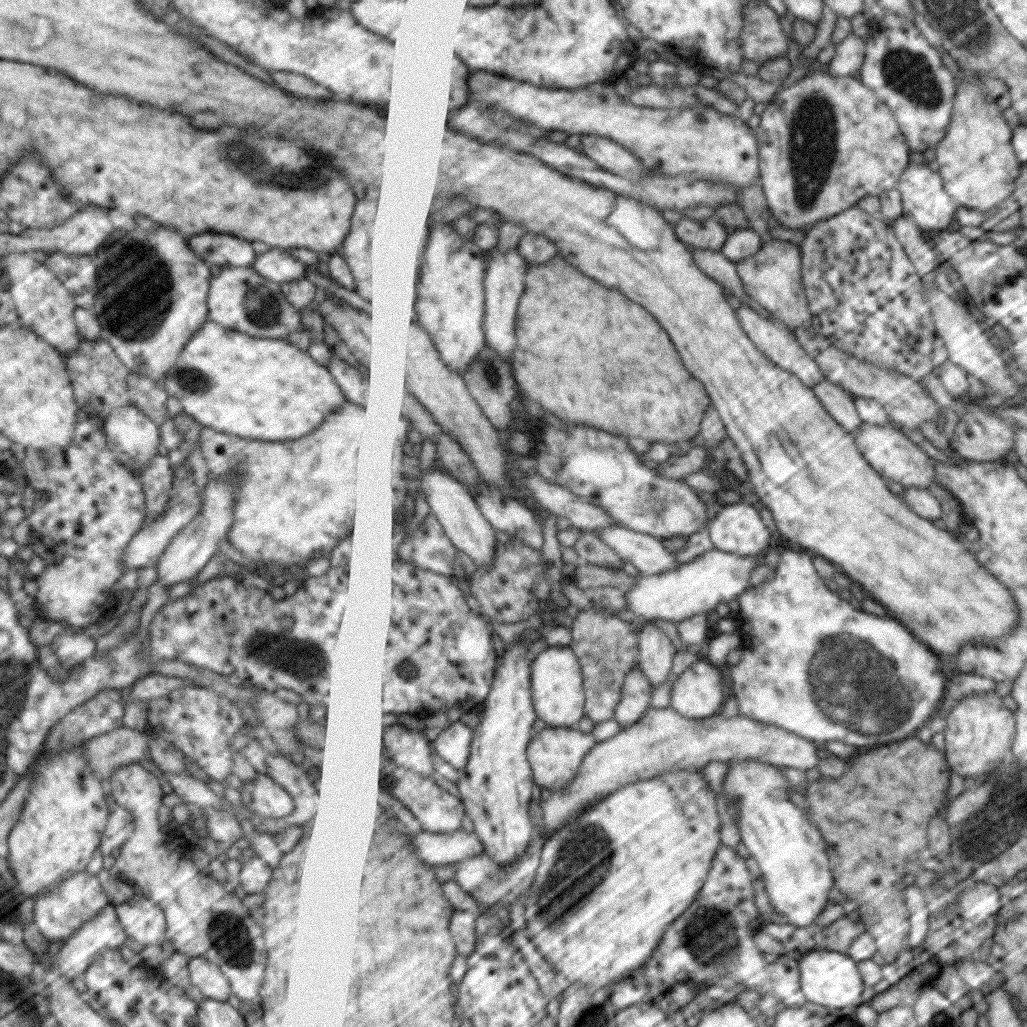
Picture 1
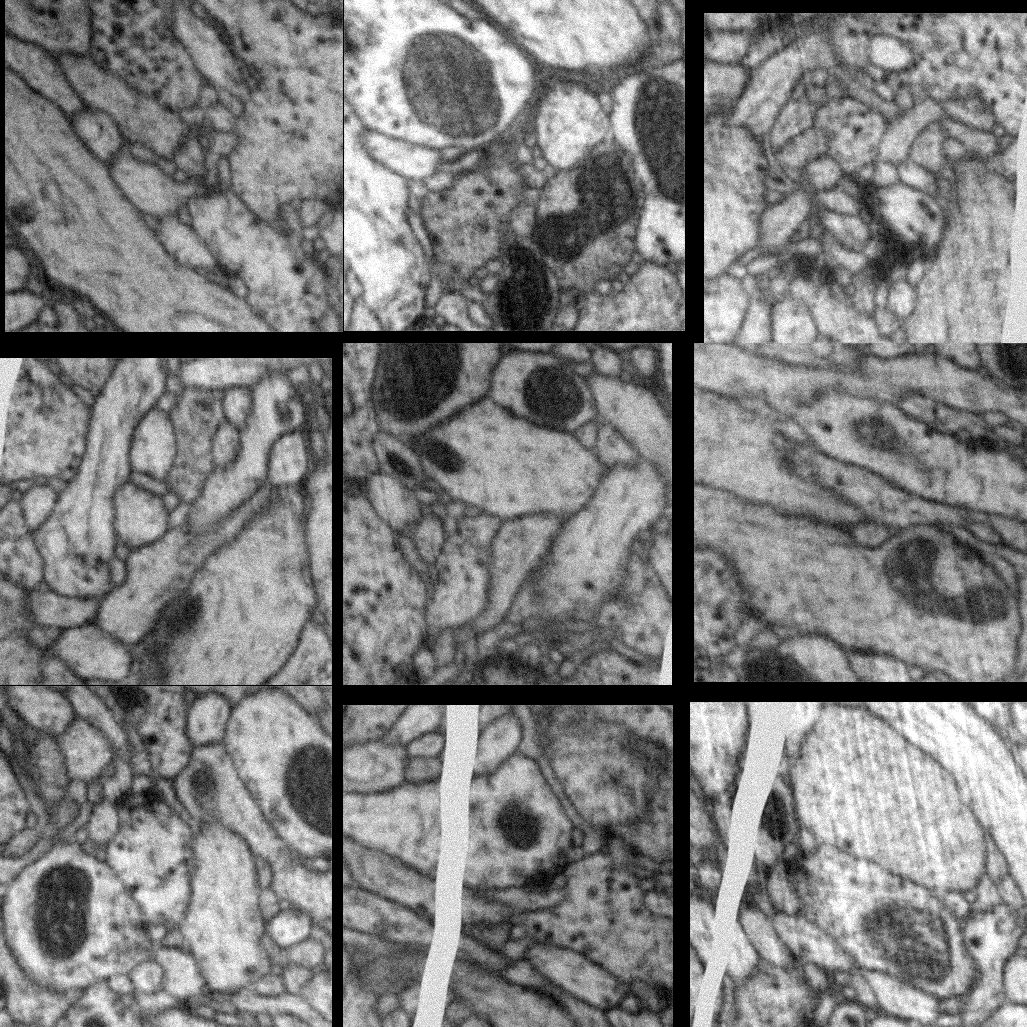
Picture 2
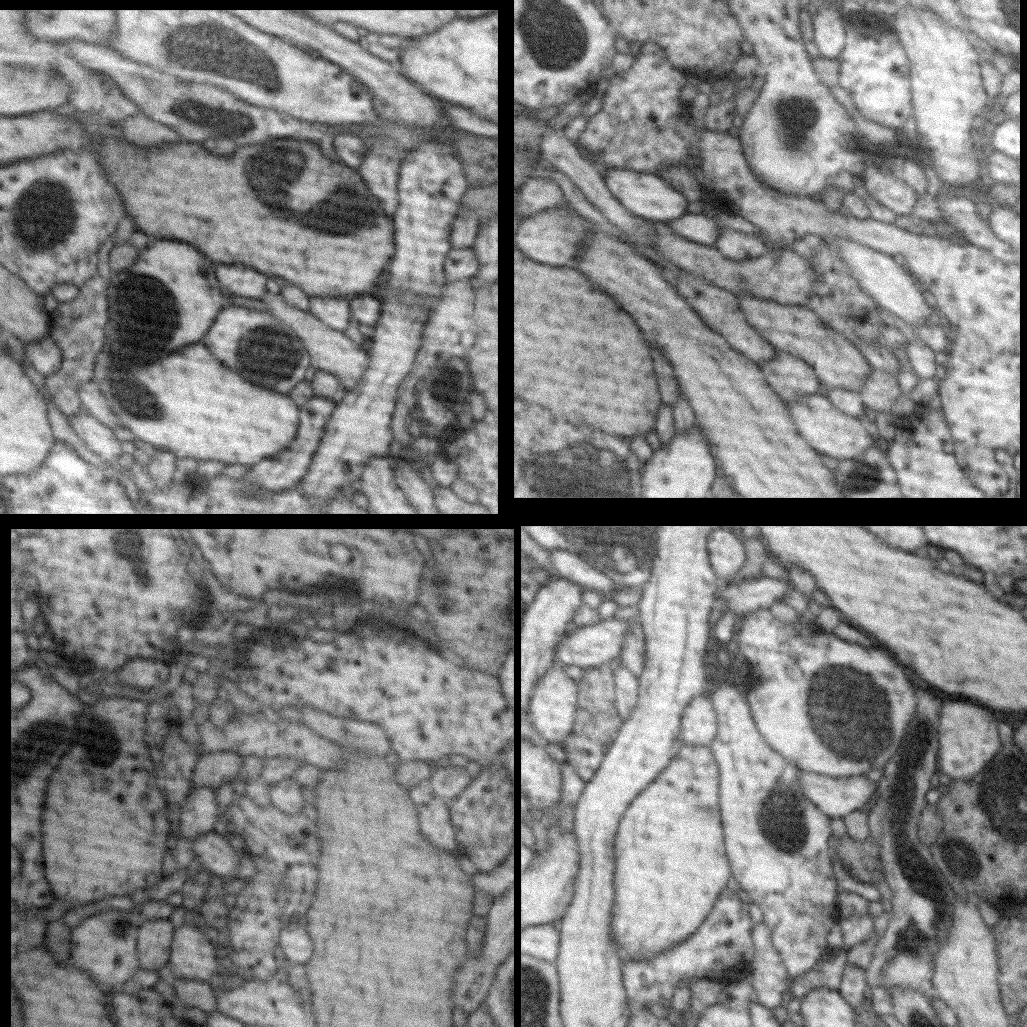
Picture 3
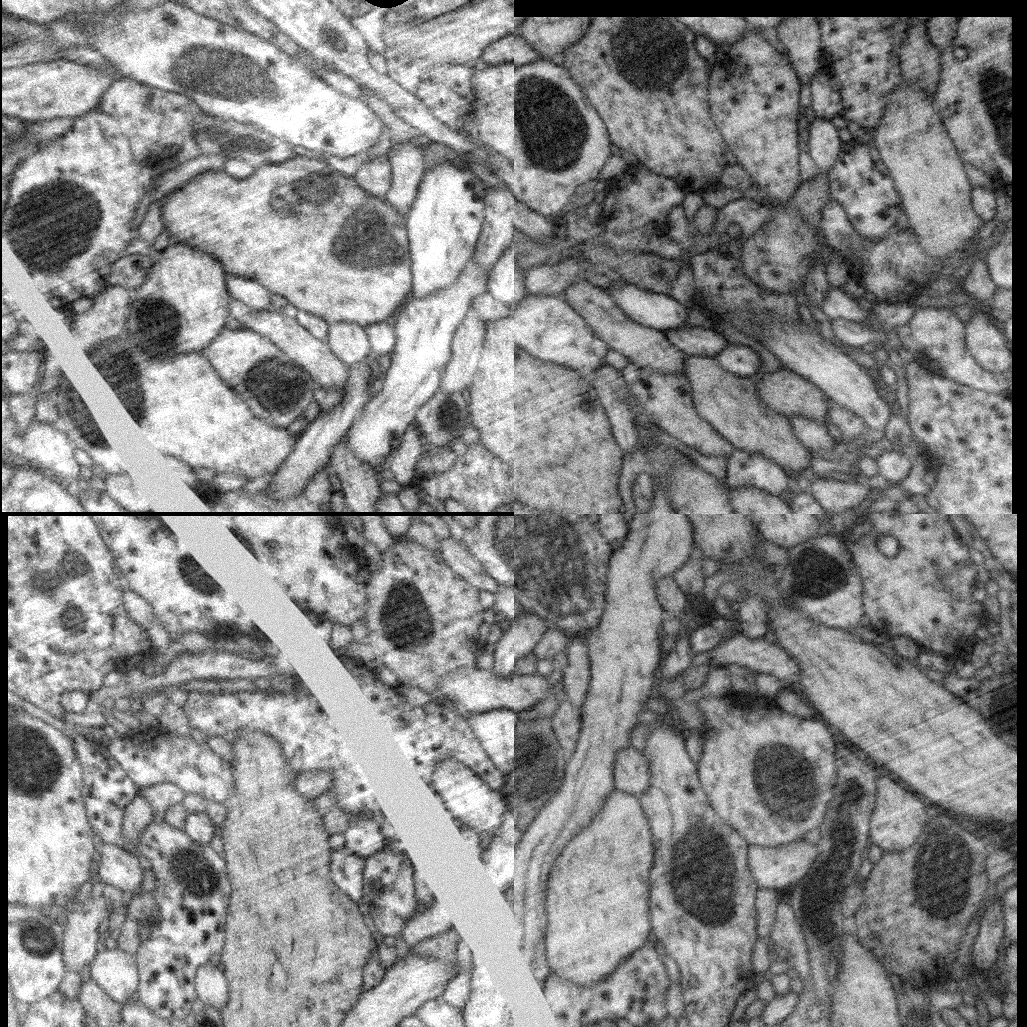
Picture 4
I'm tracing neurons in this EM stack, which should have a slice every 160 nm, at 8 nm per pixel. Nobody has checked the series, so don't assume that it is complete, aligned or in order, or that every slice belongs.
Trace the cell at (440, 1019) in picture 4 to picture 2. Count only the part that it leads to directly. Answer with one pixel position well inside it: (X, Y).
(90, 655)

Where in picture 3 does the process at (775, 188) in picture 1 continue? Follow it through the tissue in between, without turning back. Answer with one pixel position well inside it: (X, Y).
(796, 136)

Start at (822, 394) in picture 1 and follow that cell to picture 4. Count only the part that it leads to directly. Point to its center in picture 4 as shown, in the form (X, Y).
(744, 470)

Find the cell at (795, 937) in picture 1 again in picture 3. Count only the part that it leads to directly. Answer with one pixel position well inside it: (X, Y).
(827, 973)

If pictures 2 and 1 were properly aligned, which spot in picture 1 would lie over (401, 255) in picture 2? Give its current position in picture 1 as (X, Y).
(808, 853)

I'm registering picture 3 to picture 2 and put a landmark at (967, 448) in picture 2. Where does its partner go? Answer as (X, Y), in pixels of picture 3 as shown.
(316, 62)

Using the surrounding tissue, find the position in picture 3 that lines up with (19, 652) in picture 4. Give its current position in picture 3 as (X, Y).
(94, 623)

